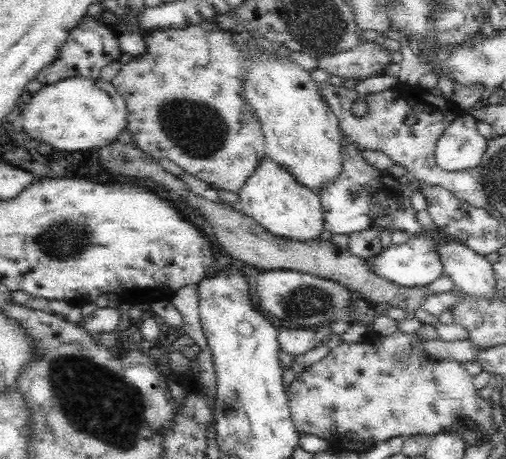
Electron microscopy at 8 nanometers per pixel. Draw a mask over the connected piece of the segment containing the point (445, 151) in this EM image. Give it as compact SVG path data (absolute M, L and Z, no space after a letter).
M470 109L461 110L461 115L440 136L436 142L436 164L446 172L460 172L476 168L486 150L487 139L476 130L476 120Z

